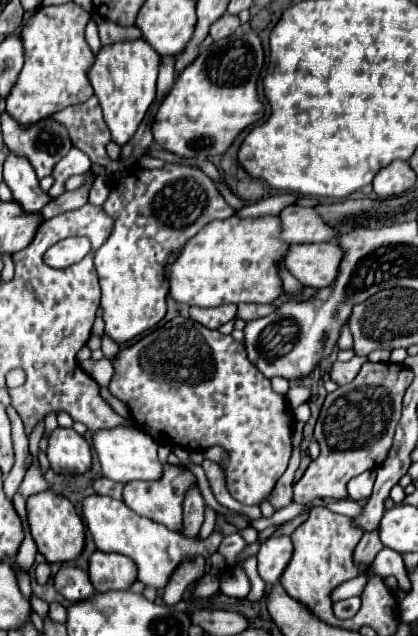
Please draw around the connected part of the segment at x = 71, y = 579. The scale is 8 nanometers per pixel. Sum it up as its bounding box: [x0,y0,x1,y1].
[55,566,97,602]

